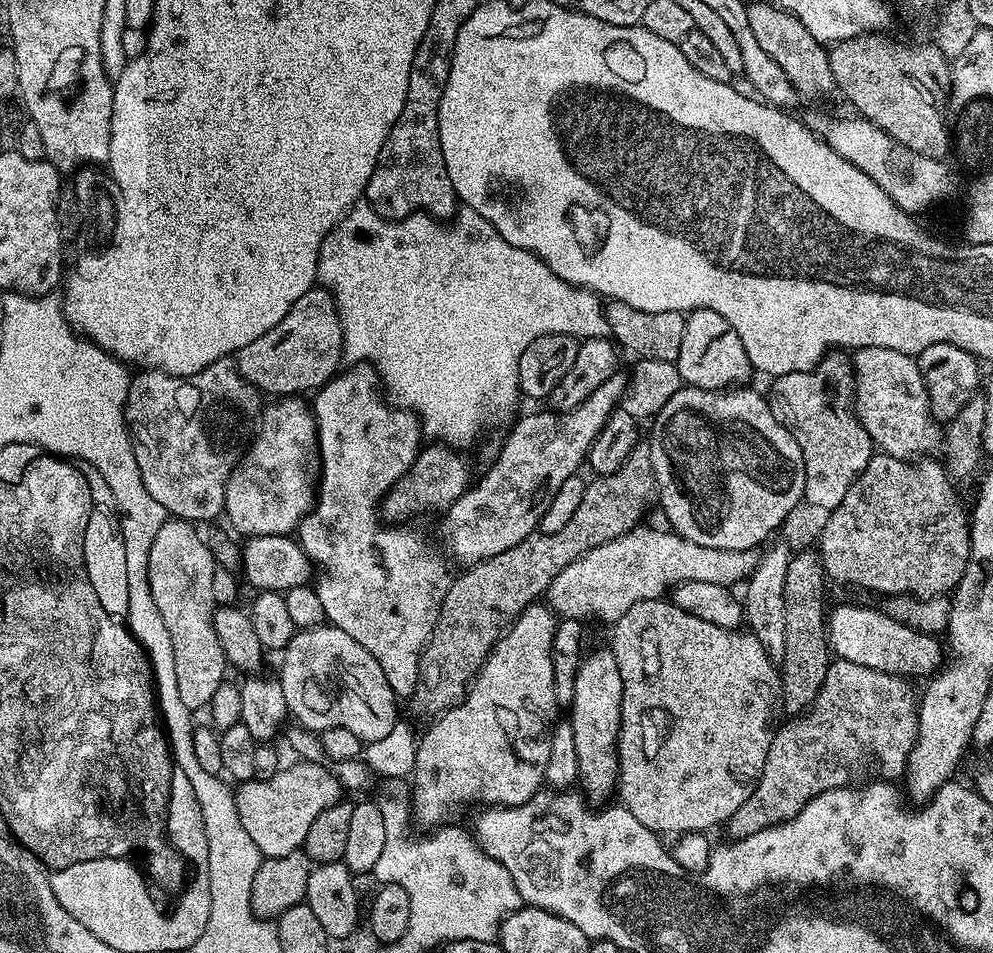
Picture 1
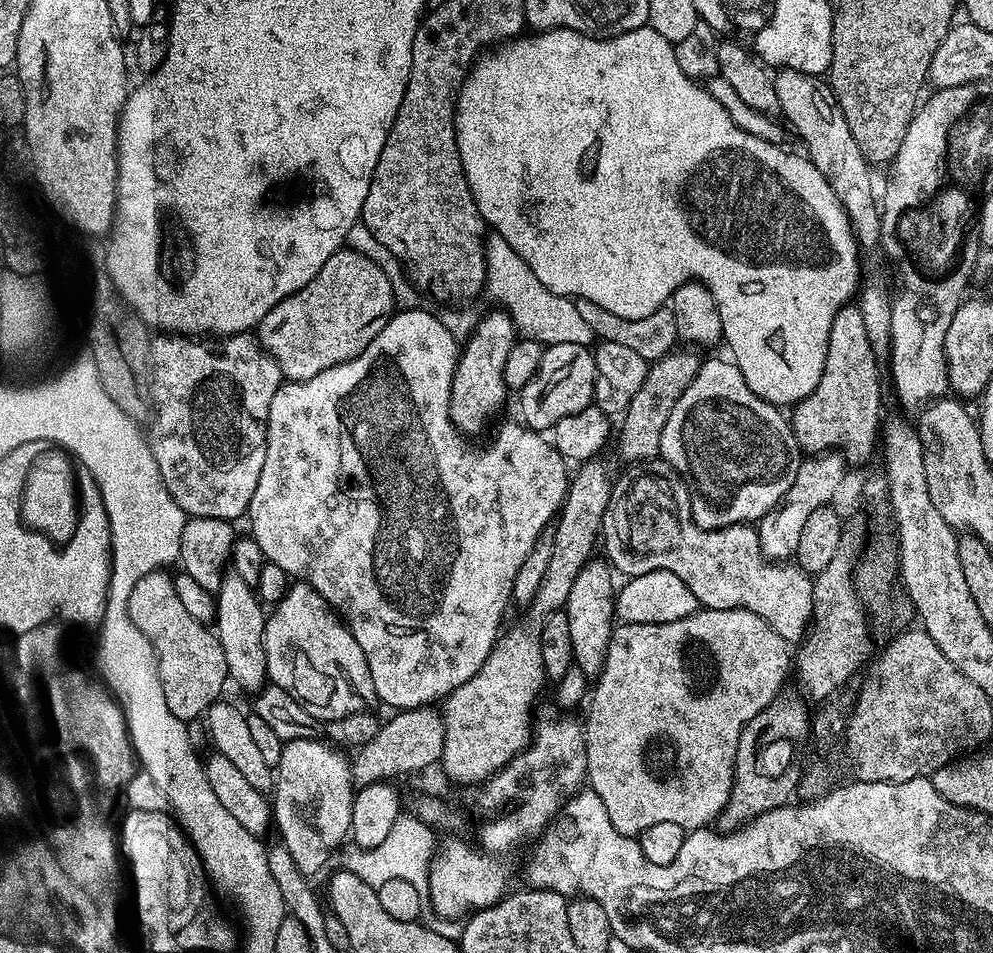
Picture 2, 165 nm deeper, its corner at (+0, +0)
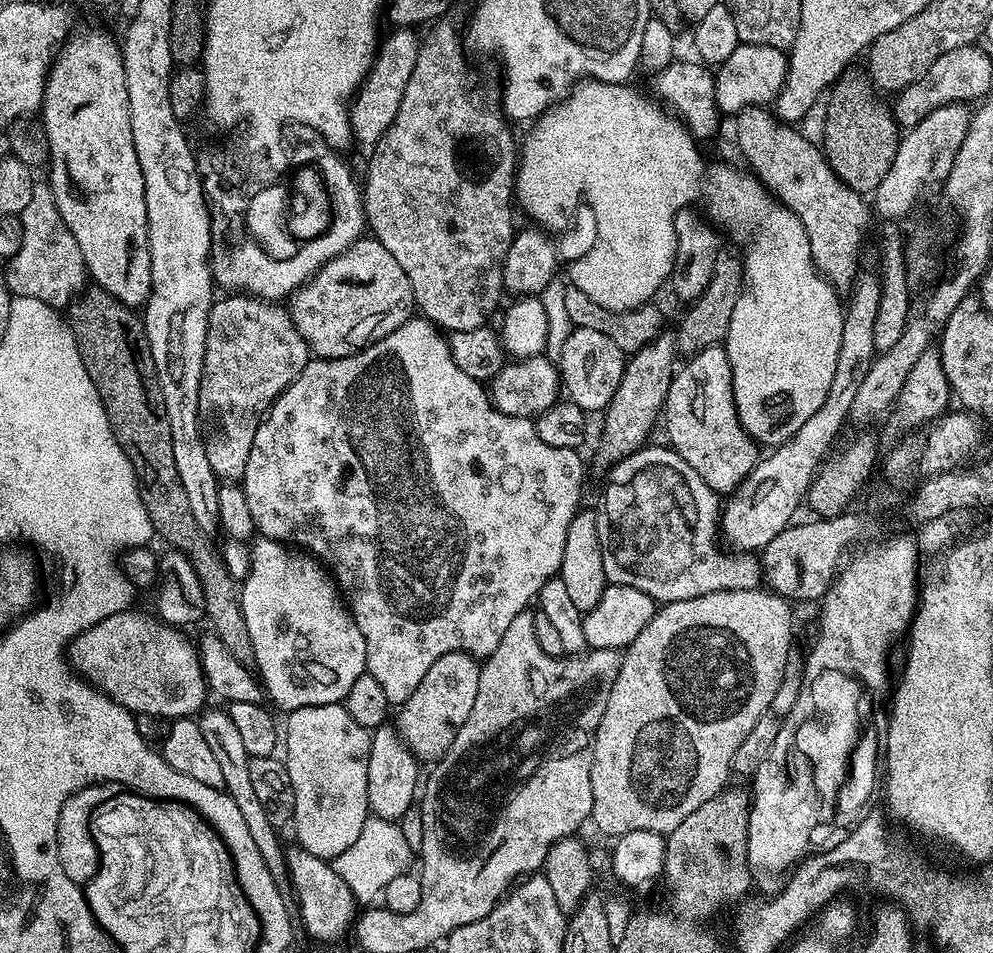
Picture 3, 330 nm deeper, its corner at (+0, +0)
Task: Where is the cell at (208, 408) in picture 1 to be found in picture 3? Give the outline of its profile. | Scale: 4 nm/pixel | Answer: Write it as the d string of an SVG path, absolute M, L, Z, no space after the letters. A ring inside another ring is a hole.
M228 294L225 297L225 300L216 298L212 301L199 402L201 421L213 420L212 433L209 431L204 441L206 458L210 458L210 466L217 478L224 482L236 482L243 477L246 470L250 446L254 446L254 434L261 420L272 403L291 386L294 378L298 378L298 374L307 366L310 353L308 344L302 334L298 334L291 311L287 307L243 294Z

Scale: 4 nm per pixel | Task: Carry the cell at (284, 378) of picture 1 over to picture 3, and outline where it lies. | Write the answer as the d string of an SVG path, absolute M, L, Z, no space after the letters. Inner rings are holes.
M374 238L354 241L345 252L319 268L290 297L294 326L308 344L309 353L321 360L352 356L355 352L369 348L407 320L413 319L415 308L414 290L410 290L410 278L406 278L406 270L402 270L402 266L398 266L398 258L394 258L394 254L390 254L390 250L386 250L386 246Z

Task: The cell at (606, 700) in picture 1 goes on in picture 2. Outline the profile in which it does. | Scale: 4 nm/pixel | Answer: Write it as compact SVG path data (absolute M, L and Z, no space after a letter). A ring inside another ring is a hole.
M589 562L582 570L578 570L578 578L574 578L574 586L570 590L570 598L564 603L563 612L570 618L570 646L575 667L581 668L589 678L599 677L606 662L606 650L610 646L612 629L616 620L617 585L612 585L614 572L607 563Z

